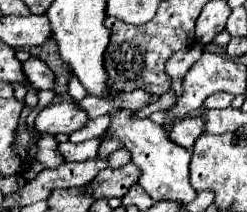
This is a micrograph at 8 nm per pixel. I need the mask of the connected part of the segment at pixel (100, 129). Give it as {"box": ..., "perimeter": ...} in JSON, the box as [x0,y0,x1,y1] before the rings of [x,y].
{"box":[69,115,111,144],"perimeter":[[[109,115],[101,116],[101,118],[97,118],[97,120],[89,120],[89,124],[87,124],[85,128],[81,128],[81,130],[73,132],[73,134],[69,136],[69,140],[71,140],[73,144],[79,144],[79,142],[83,142],[83,140],[87,140],[87,138],[97,138],[97,136],[101,136],[101,134],[107,130],[109,124],[111,124]]]}

